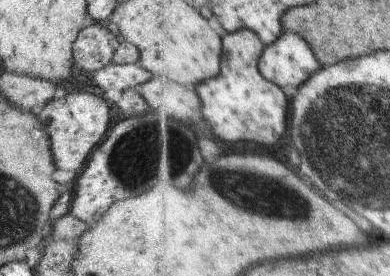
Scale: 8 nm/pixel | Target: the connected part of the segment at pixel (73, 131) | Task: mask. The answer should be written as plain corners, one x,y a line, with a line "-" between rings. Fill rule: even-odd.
66,88
63,98
52,98
44,104
43,110
38,109
37,120
43,124
51,144
51,158
55,168
77,172
95,148
95,144
102,142
109,124
109,108
104,100
85,91

